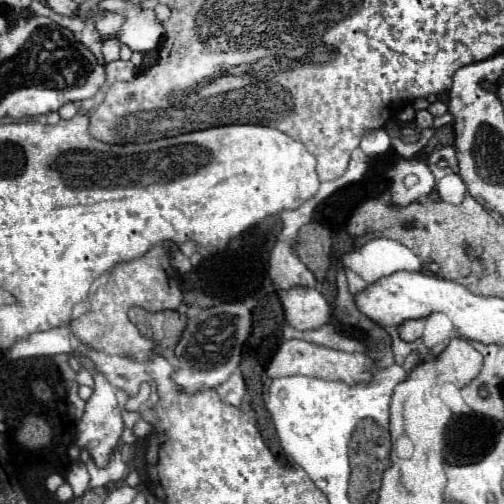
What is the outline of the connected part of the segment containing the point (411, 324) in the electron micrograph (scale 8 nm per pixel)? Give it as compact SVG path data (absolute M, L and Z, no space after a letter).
M407 320L405 324L397 326L399 338L405 340L405 342L415 342L415 340L421 338L423 326L425 326L425 320Z

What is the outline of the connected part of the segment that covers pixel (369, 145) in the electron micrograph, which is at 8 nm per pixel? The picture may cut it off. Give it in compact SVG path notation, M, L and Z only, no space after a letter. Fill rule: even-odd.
M383 128L367 132L361 140L361 150L367 156L383 156L389 152L389 146L391 146L391 138L387 136L387 132Z

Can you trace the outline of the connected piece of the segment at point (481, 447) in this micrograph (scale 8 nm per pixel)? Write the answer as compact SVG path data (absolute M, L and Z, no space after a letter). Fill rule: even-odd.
M477 414L457 416L447 426L445 458L451 464L481 460L495 446L495 422Z

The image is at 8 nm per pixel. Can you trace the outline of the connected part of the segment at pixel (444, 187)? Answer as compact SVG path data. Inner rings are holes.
M447 174L437 182L437 194L443 202L449 204L461 204L465 194L467 194L467 186L461 182L461 178L457 174Z

